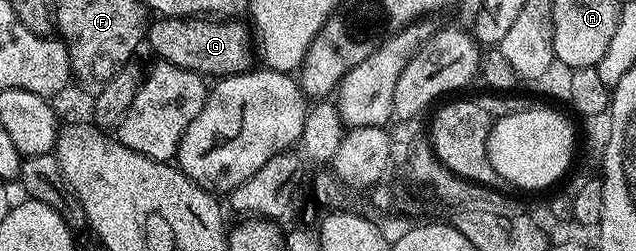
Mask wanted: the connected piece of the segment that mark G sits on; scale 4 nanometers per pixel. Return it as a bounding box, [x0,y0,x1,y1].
[147,16,255,80]

